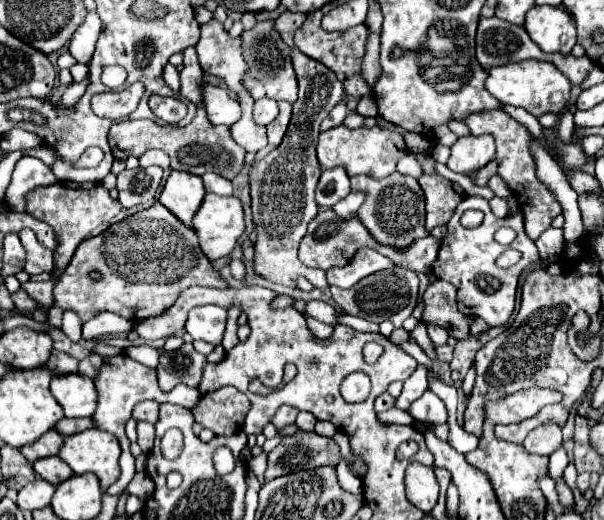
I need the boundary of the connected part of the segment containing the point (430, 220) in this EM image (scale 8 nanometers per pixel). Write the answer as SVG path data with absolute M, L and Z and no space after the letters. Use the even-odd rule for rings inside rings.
M423 175L419 185L427 199L427 231L445 225L465 195L457 193L455 185L441 175Z

